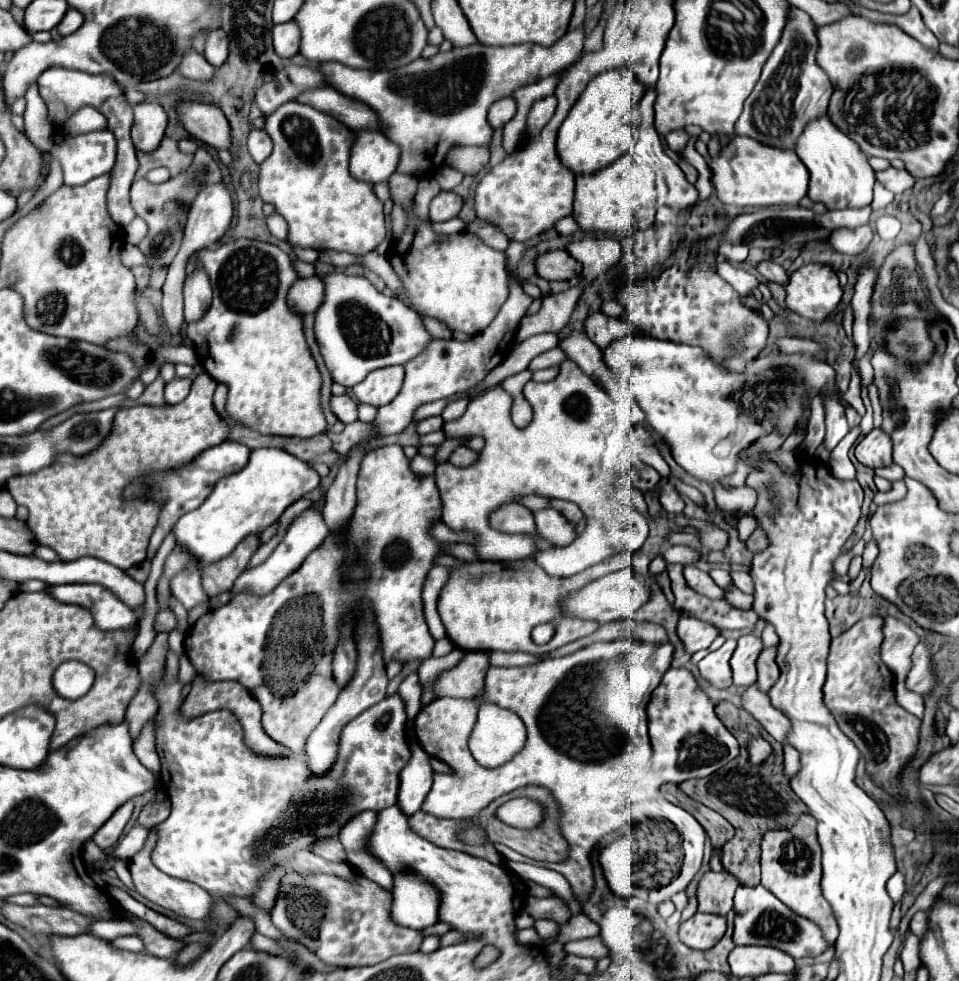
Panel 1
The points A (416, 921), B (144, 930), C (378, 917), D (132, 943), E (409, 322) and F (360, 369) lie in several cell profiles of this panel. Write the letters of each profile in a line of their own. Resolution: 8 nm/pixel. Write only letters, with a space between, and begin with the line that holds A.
A
B
C
D
E F

